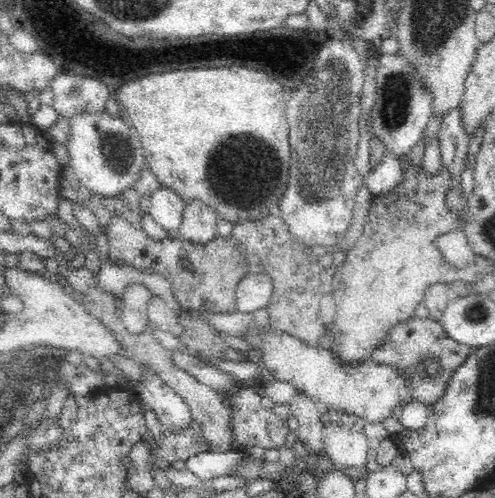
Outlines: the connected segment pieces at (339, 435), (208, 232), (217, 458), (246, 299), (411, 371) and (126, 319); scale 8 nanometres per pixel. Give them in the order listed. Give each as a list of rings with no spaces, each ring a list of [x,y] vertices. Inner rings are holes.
[[[330,423],[322,433],[324,450],[336,467],[348,472],[364,475],[367,473],[365,466],[368,462],[369,448],[367,438],[362,432],[352,431],[342,424]]]
[[[192,200],[190,204],[185,204],[180,228],[176,233],[183,240],[194,242],[196,244],[206,244],[210,240],[219,236],[216,232],[218,228],[218,215],[201,200]]]
[[[202,452],[185,461],[187,469],[204,482],[211,482],[223,474],[231,475],[246,455],[243,452]]]
[[[249,270],[237,284],[236,311],[250,314],[266,308],[273,294],[272,284],[272,277],[268,273],[253,273]]]
[[[413,317],[400,322],[390,330],[384,343],[374,352],[370,352],[370,361],[400,370],[409,380],[412,399],[428,406],[444,394],[446,385],[454,376],[454,372],[474,351],[474,348],[459,344],[447,336],[440,321],[429,317],[424,319]]]
[[[135,281],[134,284],[126,286],[126,291],[121,297],[124,313],[120,319],[130,333],[142,334],[150,329],[147,312],[148,302],[152,296],[150,289],[146,288],[141,281]]]

